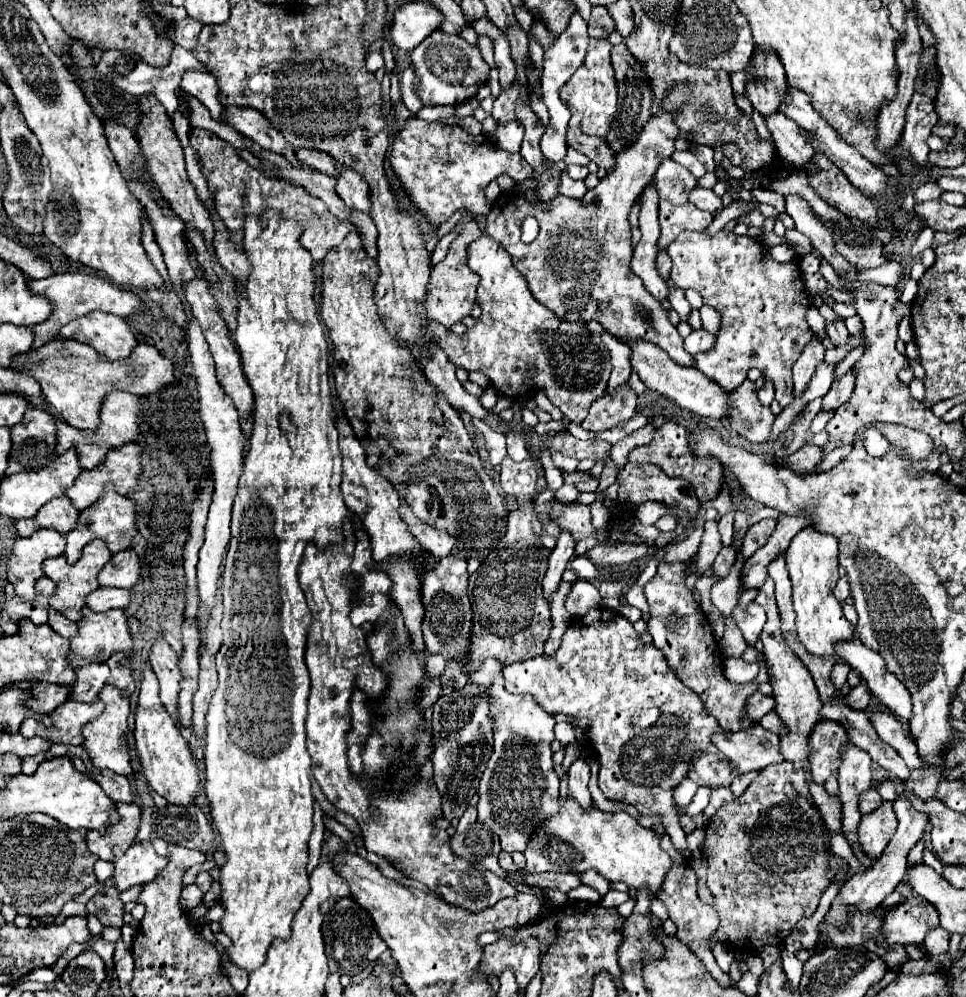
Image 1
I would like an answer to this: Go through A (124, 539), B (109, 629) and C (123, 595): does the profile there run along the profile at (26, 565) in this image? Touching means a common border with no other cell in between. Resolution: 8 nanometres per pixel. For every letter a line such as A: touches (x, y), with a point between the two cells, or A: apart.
A: touches (65, 545)
B: apart
C: apart

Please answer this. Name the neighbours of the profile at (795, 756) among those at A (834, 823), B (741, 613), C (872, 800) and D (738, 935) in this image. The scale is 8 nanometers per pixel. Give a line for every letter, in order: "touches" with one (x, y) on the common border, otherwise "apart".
A: touches (810, 792)
B: touches (765, 615)
C: apart
D: touches (793, 785)

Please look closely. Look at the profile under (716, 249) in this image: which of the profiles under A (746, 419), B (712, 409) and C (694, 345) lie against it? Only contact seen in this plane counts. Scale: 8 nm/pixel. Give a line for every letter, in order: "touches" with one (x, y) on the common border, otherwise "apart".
A: touches (737, 386)
B: touches (710, 379)
C: touches (708, 349)

